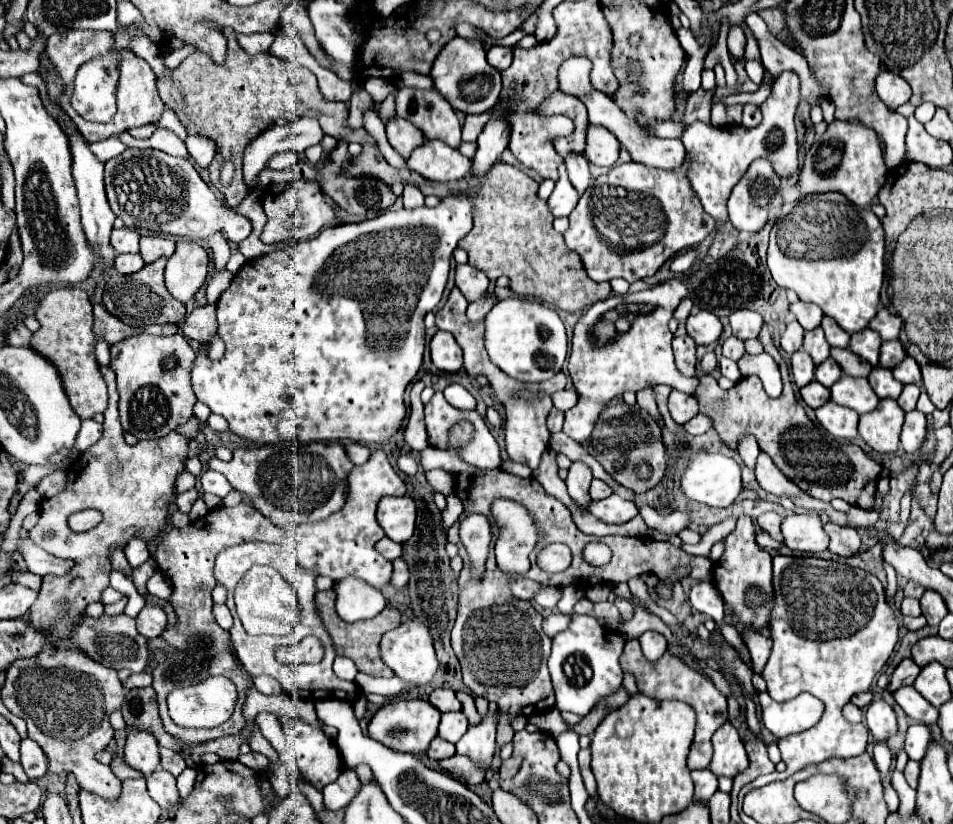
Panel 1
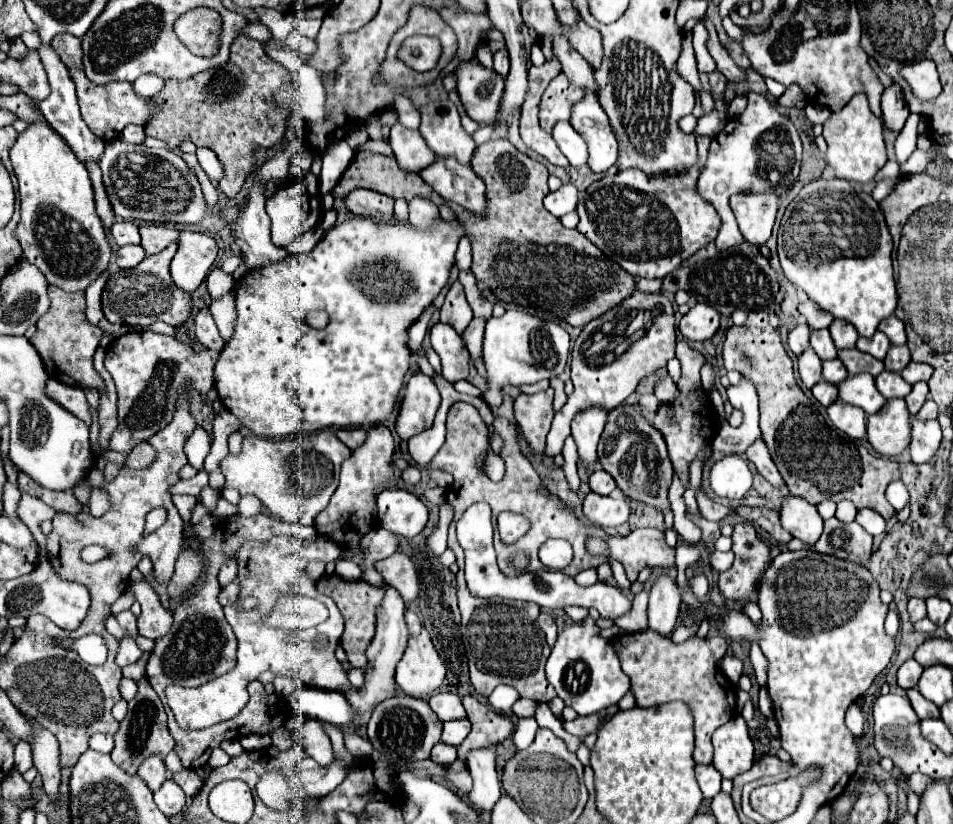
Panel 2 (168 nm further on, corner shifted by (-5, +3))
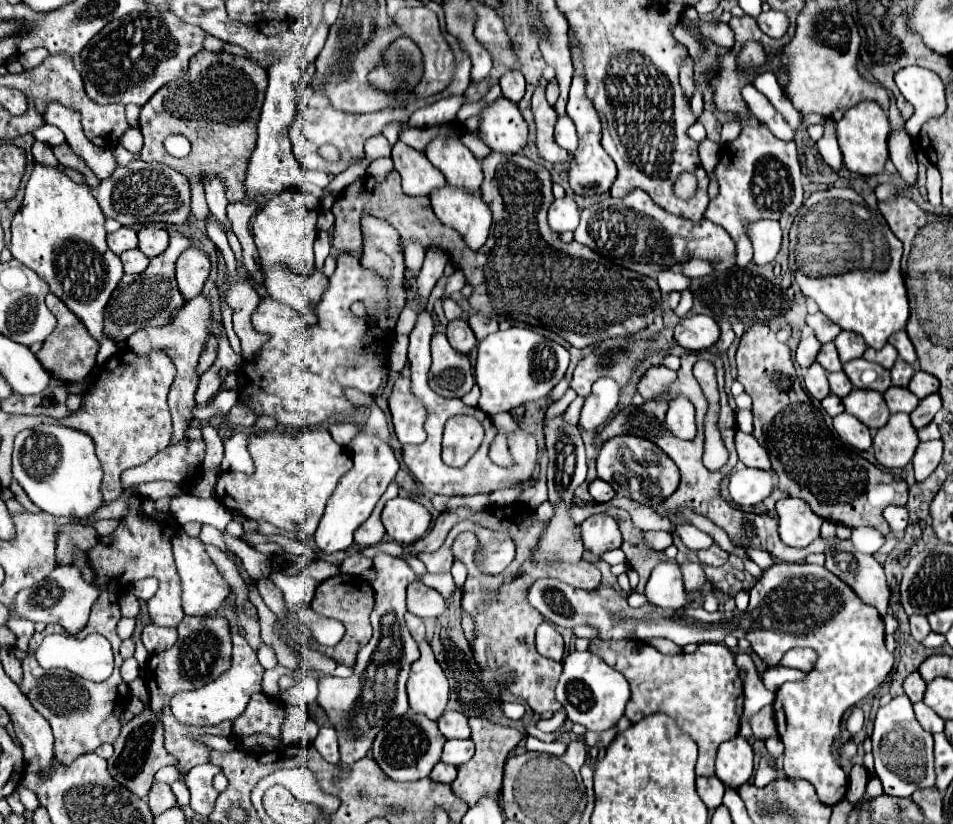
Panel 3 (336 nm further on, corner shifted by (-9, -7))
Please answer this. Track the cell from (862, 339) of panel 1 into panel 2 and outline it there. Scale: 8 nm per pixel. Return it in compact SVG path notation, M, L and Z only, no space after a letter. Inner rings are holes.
M876 330L872 338L858 338L856 348L858 348L860 352L866 352L866 354L878 358L878 360L884 360L884 356L886 356L886 352L888 352L888 348L890 348L890 340L888 340L882 332Z

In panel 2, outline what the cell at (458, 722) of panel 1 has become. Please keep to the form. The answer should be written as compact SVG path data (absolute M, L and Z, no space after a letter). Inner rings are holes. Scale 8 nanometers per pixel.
M468 718L462 720L452 720L452 722L444 722L444 732L442 732L442 742L450 744L450 746L460 746L464 742L464 738L470 732L470 722Z

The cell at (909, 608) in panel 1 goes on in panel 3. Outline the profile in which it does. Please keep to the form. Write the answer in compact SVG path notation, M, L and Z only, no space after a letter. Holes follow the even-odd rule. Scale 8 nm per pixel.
M910 616L910 630L912 630L914 640L922 642L930 634L930 624L926 616Z

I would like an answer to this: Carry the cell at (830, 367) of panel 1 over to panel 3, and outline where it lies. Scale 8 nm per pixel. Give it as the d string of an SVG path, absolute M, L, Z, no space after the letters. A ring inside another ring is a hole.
M844 372L828 374L828 382L830 382L830 392L836 394L838 398L844 398L846 394L852 392L852 382L848 382L848 376Z

